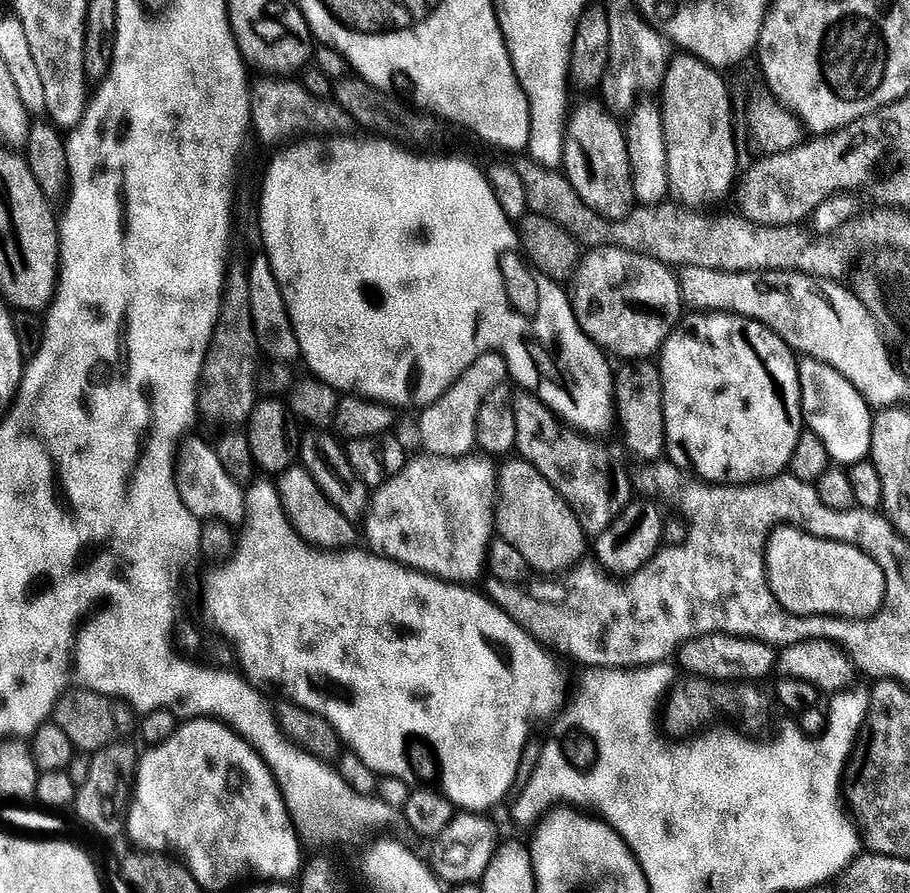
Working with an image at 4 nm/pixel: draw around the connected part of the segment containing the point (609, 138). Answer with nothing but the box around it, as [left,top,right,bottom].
[562,103,634,220]

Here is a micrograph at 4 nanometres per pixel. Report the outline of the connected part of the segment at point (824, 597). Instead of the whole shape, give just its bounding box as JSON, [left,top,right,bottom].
[765,525,885,620]

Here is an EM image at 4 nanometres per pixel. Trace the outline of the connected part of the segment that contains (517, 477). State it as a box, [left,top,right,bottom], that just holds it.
[494,458,590,574]

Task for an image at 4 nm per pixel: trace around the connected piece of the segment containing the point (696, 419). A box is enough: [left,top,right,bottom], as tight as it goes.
[658,312,806,486]

